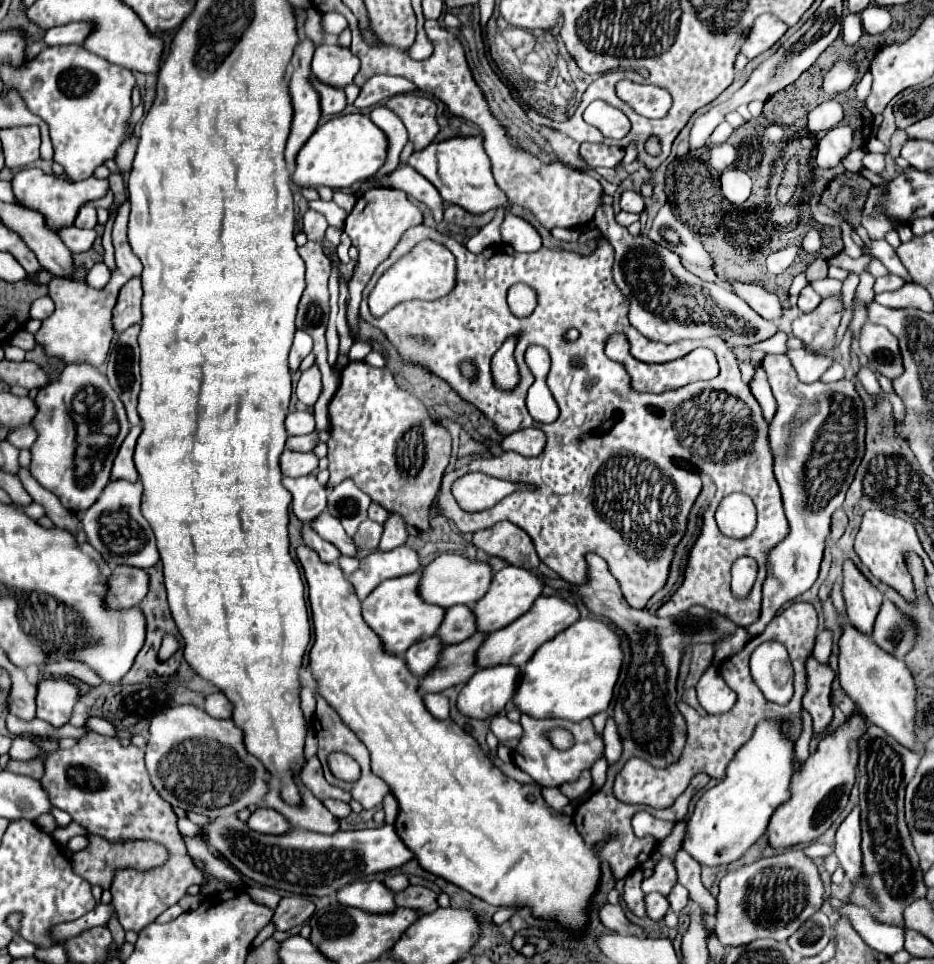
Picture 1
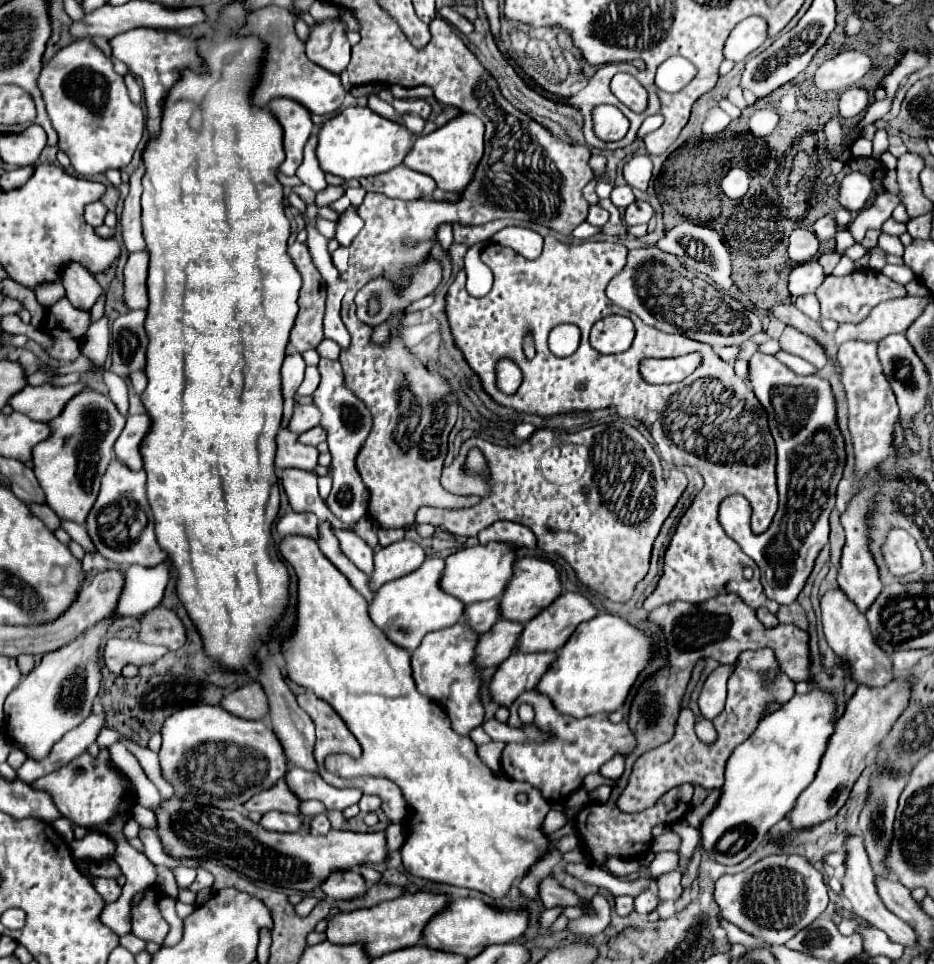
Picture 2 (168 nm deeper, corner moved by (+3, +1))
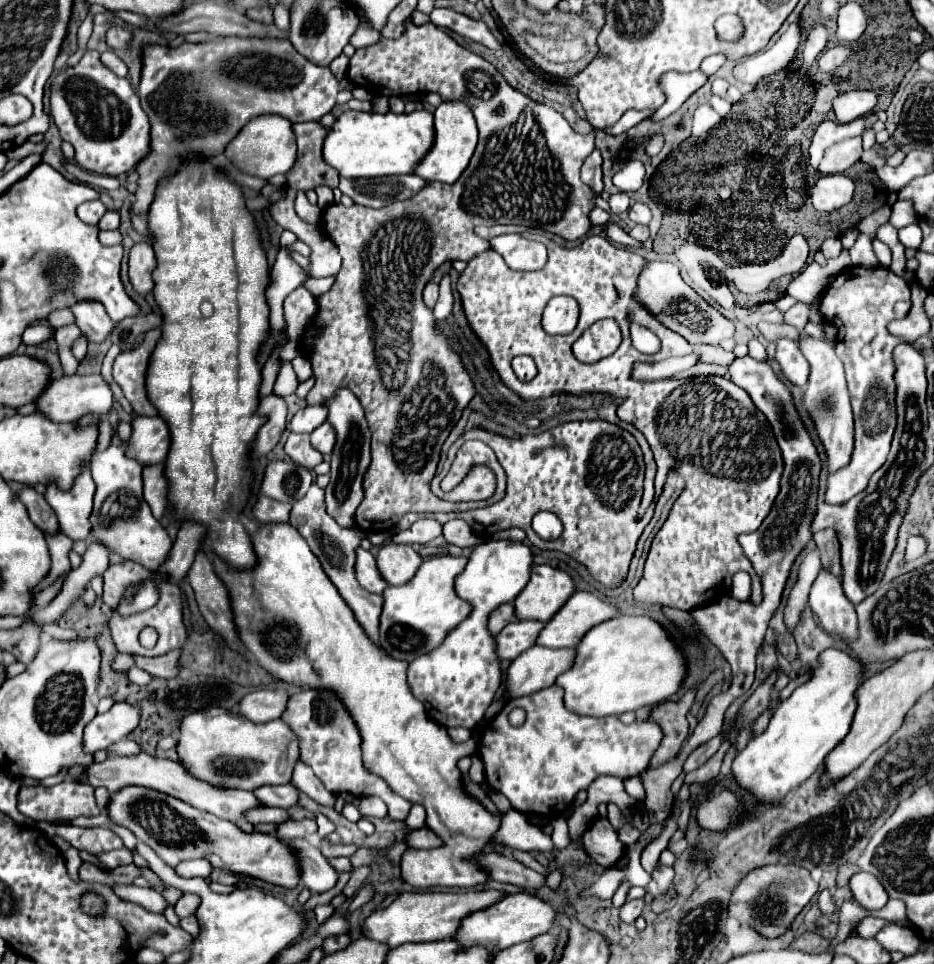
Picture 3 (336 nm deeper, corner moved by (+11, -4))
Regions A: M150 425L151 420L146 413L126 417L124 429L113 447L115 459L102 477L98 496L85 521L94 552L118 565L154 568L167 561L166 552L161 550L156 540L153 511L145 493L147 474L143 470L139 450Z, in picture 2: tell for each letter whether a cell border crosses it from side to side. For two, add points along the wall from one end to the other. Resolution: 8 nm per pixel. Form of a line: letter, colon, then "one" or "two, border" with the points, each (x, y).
A: two, border (115, 458), (132, 470), (142, 470)

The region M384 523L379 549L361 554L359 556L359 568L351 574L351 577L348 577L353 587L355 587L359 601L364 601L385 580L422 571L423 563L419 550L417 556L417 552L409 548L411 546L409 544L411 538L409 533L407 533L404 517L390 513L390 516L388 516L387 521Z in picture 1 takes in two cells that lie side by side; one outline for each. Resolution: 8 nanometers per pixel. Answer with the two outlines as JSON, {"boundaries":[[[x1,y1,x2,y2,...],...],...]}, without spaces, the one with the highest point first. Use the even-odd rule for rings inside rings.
{"boundaries":[[[390,513,384,523,379,547,381,551,389,551,396,546,409,544,411,538,407,533,404,517]],[[411,544,396,546,393,550,365,552,359,556,360,565,348,577,359,601,364,601,381,582,422,571,422,556,411,550]]]}

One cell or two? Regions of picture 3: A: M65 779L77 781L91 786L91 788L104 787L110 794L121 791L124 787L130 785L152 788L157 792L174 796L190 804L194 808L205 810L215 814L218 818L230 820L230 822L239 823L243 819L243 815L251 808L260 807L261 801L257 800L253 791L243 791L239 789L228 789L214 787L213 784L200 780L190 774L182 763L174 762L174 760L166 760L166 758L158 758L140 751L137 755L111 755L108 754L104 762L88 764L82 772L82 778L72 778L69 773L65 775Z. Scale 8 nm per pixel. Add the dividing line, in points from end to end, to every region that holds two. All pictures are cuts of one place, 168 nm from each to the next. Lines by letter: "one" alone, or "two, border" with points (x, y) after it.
A: one

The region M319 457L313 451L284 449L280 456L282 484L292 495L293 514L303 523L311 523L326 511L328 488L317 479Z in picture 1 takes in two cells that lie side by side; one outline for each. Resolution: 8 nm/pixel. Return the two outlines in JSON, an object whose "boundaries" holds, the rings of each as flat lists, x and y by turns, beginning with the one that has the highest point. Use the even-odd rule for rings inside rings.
{"boundaries":[[[284,449,280,456,280,469,284,477,301,477,317,473,319,457,313,451,296,452]],[[316,473,301,477,283,477,282,484,292,495,293,514,303,523,311,523,326,511,328,488,321,486]]]}

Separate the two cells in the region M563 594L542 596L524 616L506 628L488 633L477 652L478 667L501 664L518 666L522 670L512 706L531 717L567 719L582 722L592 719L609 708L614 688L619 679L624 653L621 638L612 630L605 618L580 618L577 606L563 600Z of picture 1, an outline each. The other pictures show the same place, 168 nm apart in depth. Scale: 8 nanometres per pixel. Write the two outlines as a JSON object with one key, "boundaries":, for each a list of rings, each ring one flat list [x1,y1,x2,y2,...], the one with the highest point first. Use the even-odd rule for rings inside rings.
{"boundaries":[[[563,594,542,596,533,603,533,607,524,616,520,616,516,622,509,624,506,628,500,628,496,632,488,633,484,643,477,652,478,667,498,666,501,664,518,666,523,670,525,664,532,660,534,652,554,640,560,632,579,620,580,612,577,606,569,600,563,600]],[[579,618,575,624,560,632,554,640,543,644,534,652,532,660,523,667,511,704,520,712,540,719,557,718,572,722,582,722,586,718,592,719,609,708,619,679,619,672,622,669,623,650,621,638,612,630,605,618]]]}

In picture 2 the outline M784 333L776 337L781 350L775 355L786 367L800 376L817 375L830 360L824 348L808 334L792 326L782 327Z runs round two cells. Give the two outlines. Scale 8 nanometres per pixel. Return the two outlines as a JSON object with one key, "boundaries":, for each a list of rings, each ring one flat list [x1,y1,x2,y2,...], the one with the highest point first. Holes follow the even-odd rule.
{"boundaries":[[[784,326,782,329,784,333,776,337,780,342,781,351,802,358,819,370,830,362,827,354,824,353,823,346,815,342,810,335,803,334,792,326]],[[779,351,778,354,775,355,776,359,779,359,786,367,792,369,794,373,800,376,809,376,809,375,817,375,818,370,816,367,812,366,810,362,806,362,806,360,802,358,798,358,792,354,786,353,784,351]]]}

